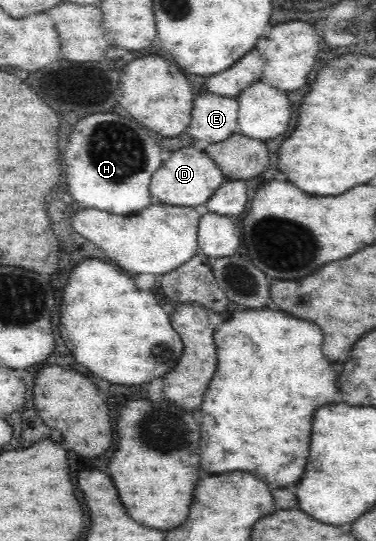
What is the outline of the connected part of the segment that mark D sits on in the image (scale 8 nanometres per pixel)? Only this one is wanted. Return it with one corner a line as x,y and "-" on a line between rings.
201,146
182,148
166,156
168,158
165,157
162,166
154,172
149,184
150,197
154,205
196,208
200,204
206,204
210,196
225,182
224,173

